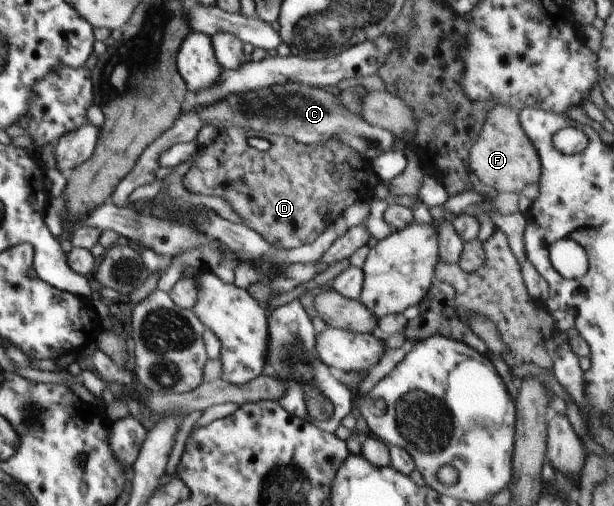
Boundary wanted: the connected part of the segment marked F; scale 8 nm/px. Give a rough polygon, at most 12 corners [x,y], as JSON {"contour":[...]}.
{"contour":[[495,106],[469,168],[498,193],[539,182],[519,111]]}

